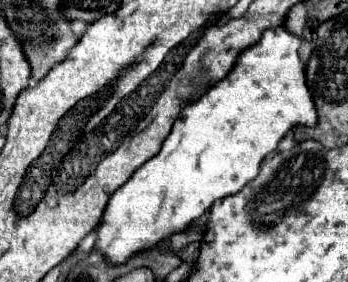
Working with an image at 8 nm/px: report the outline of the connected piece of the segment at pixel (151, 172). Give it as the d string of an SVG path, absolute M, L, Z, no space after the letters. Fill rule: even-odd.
M285 26L271 28L263 32L263 38L255 48L247 48L239 56L231 74L227 74L219 84L211 86L199 100L183 108L179 120L175 120L169 136L163 140L159 154L153 160L147 160L131 180L119 188L107 202L105 214L101 218L97 250L113 264L123 264L131 254L147 250L167 236L181 232L201 214L205 214L211 204L219 198L237 194L247 182L259 174L261 160L275 152L281 138L295 126L317 124L317 108L313 104L311 90L307 86L305 62L299 56L303 38L289 32Z

